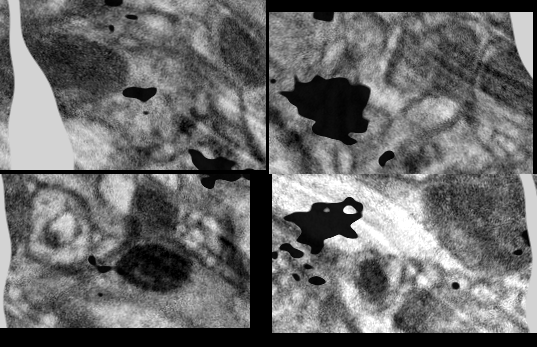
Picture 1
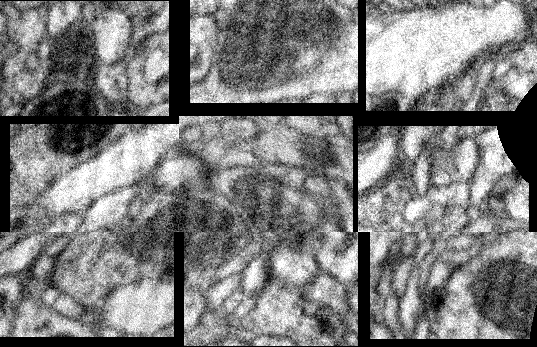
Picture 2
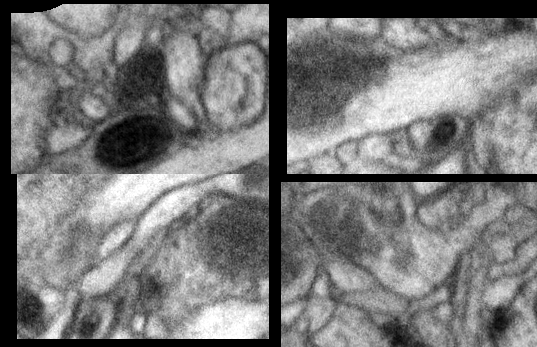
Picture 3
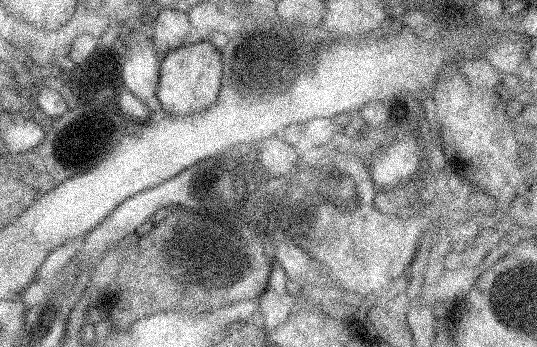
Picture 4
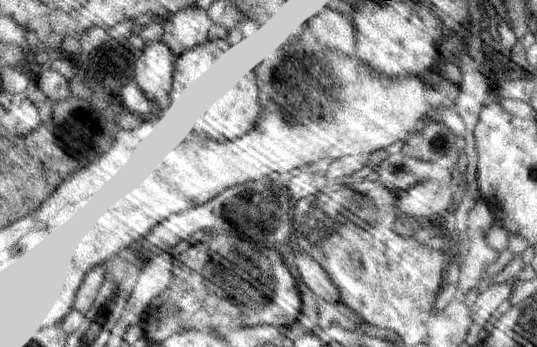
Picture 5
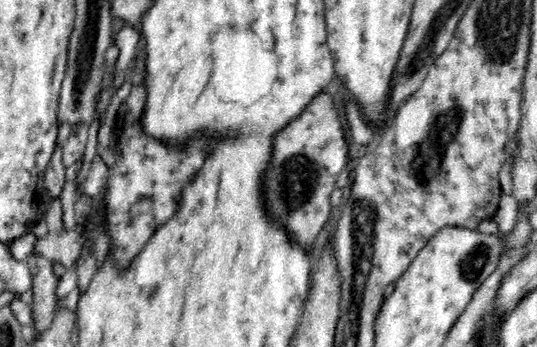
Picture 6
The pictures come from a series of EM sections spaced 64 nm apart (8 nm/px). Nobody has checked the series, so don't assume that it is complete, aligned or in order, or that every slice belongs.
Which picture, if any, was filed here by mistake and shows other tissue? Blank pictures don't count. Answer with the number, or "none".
6

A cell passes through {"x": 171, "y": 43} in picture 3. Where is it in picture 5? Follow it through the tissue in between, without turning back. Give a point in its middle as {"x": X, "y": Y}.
{"x": 152, "y": 71}

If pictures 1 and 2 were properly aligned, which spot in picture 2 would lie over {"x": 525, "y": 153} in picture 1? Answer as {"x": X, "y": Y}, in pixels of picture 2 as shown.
{"x": 213, "y": 309}

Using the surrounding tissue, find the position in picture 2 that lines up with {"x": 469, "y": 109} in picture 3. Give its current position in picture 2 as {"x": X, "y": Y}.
{"x": 412, "y": 86}

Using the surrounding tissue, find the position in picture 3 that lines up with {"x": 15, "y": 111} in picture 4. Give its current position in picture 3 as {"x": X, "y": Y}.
{"x": 55, "y": 113}

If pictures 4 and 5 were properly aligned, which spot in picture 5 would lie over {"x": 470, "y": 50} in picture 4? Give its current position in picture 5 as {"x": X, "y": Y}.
{"x": 515, "y": 91}

